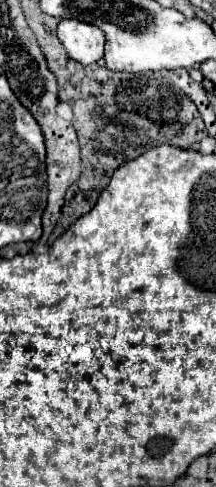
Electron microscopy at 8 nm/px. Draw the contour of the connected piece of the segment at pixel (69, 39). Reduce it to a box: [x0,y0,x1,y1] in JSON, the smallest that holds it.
[56,20,104,66]

